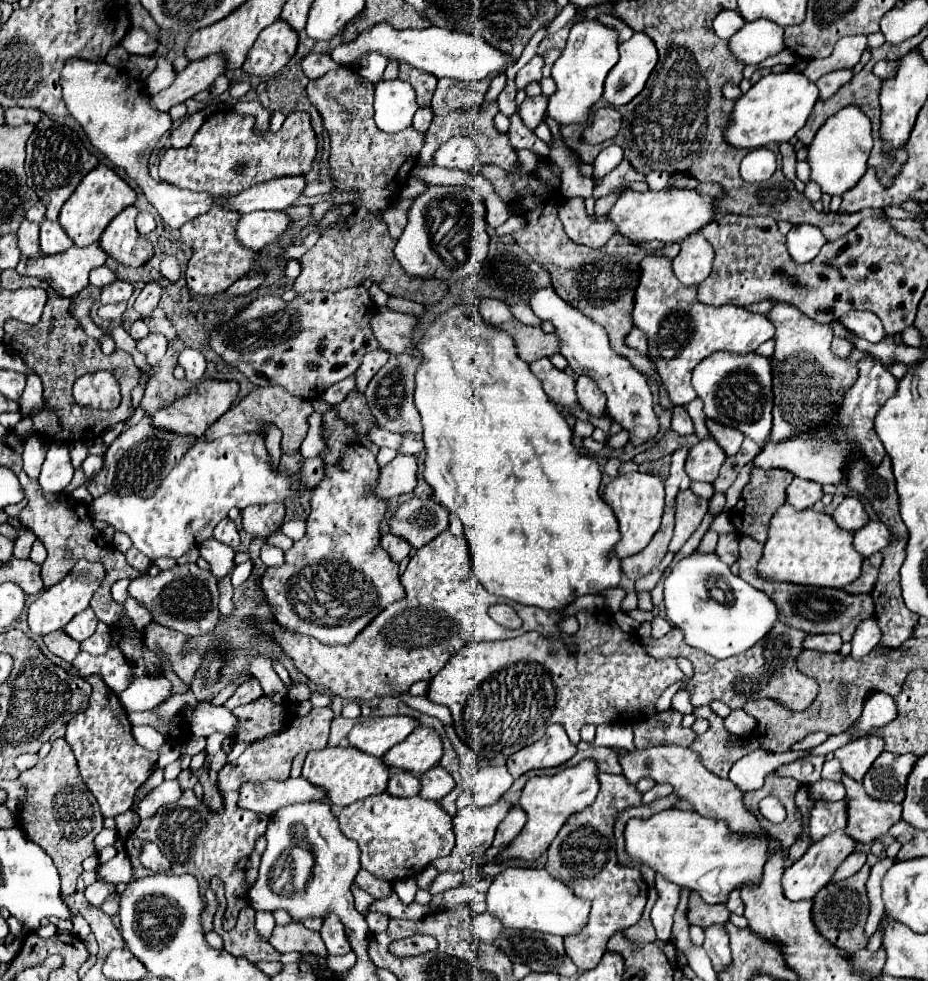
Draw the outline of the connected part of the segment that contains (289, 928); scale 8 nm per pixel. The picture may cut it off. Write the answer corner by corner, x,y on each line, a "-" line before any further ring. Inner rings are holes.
293,921
285,927
277,925
269,943
279,951
279,953
291,953
291,951
301,951
301,953
313,953
319,957
327,957
325,943
319,933
305,929
299,921

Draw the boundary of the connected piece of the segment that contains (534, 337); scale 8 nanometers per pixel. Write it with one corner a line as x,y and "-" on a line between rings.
511,319
511,321
499,323
495,327
499,331
509,333
513,337
515,347
517,347
517,355
525,363
531,363
531,361
541,359
541,357
551,357
553,353
557,353
557,339
555,339
555,335
553,333
545,335
539,325
527,327
527,325
521,325
519,321

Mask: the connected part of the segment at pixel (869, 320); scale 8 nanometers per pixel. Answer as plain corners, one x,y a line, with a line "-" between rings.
849,311
839,317
839,323
853,331
857,337
863,337
871,343
879,343
887,337
881,321
869,311

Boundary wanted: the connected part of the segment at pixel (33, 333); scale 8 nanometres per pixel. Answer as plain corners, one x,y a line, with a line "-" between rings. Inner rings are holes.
7,269
1,275
1,287
3,289
42,287
49,293
49,301
47,301
47,305
43,309
43,317
37,325
27,325
27,323
13,321
13,319
5,323
5,343
11,345
21,355
21,359
25,361
27,367
35,369
35,373
41,377
43,387
45,387
45,391
43,391
45,409
33,417
35,435
39,435
47,441
65,441
65,443
87,441
89,443
95,437
99,437
99,435
93,435
97,427
101,431
105,431
109,425
129,419
133,415
129,391
139,383
139,375
141,375
141,371
133,363
133,357
123,349
117,349
113,355
105,355
101,351
101,343
97,339
85,335
79,321
69,315
71,299
57,295
46,282
33,279
33,277
21,277
21,275
17,275
15,269
-
101,369
107,369
113,375
117,375
117,379
121,383
123,401
117,407
117,411
93,411
89,407
81,407
79,403
75,403
75,399
71,395
71,389
73,389
73,383
77,377
81,377
83,373
101,371

